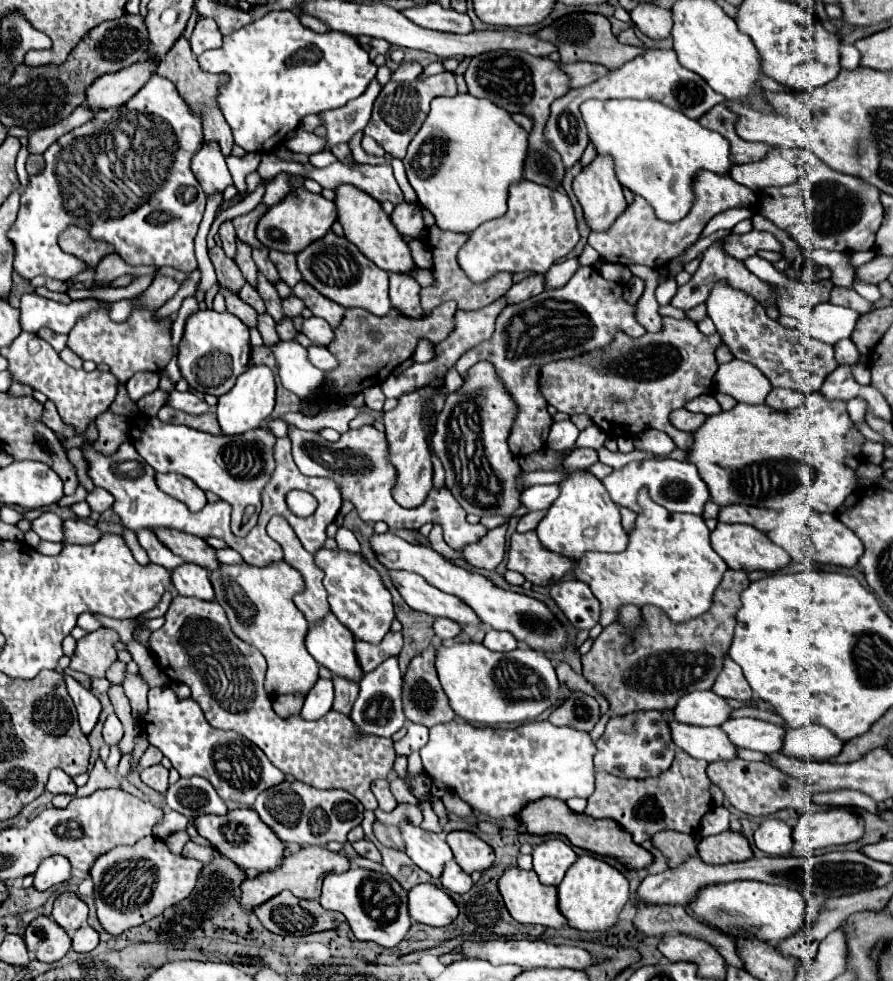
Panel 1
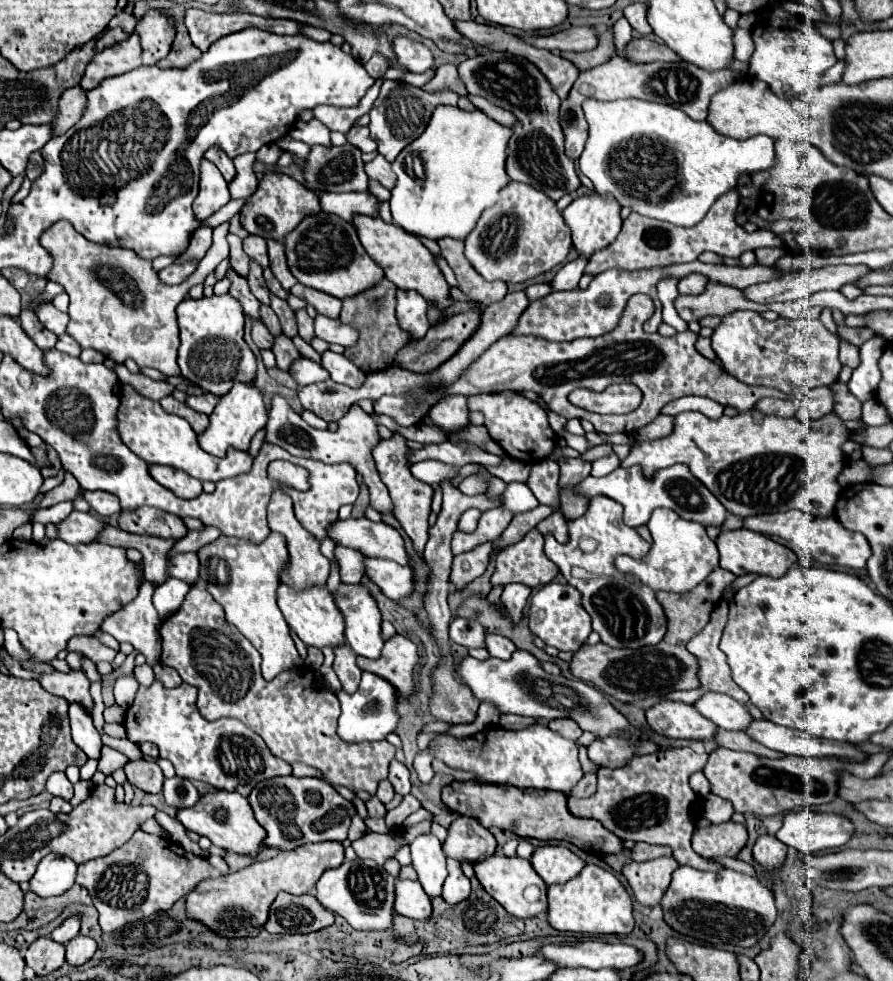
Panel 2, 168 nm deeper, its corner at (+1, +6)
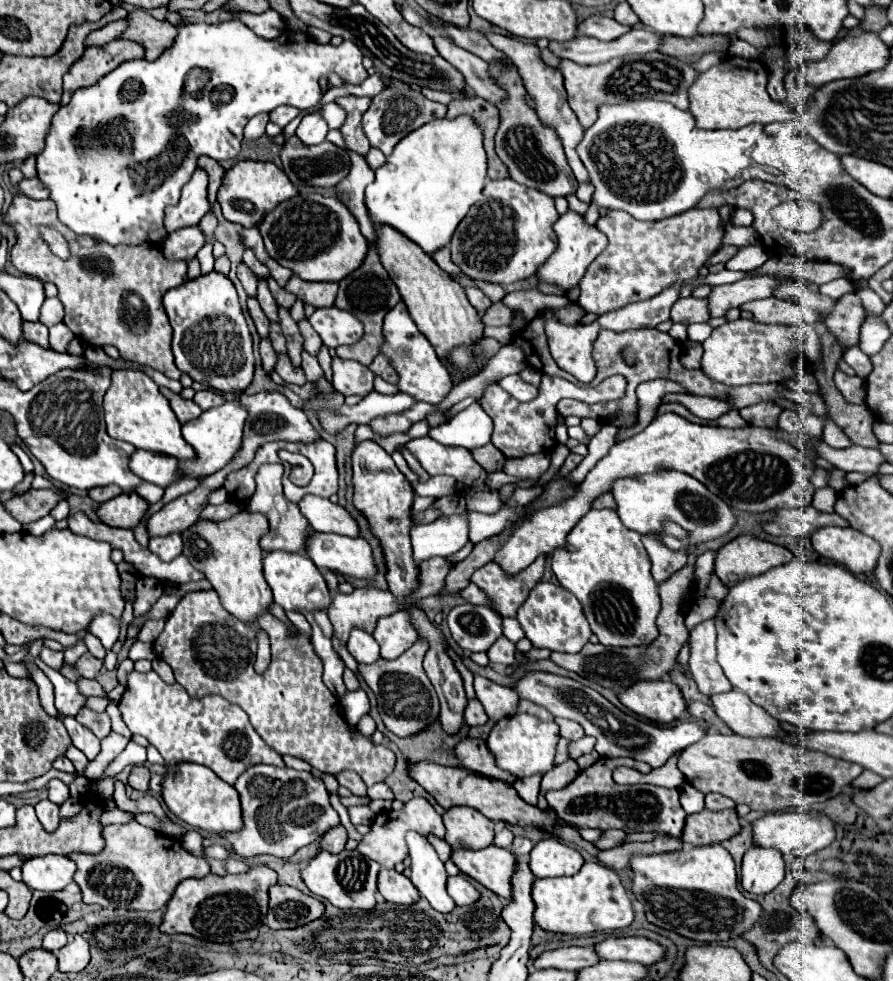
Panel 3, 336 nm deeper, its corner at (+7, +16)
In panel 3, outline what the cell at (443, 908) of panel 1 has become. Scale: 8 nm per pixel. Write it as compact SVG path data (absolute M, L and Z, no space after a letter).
M380 870L378 876L378 892L394 904L414 904L420 894L418 888L412 884L410 878L406 878L404 874L398 874L396 870Z

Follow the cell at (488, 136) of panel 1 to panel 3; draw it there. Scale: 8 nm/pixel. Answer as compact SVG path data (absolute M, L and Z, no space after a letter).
M464 114L456 118L436 118L404 136L386 158L386 164L376 170L376 180L366 188L368 212L374 224L388 224L400 230L424 252L432 254L450 242L456 226L468 214L470 206L480 198L486 180L486 168L488 162L484 150L484 130L480 124L476 124L476 120Z

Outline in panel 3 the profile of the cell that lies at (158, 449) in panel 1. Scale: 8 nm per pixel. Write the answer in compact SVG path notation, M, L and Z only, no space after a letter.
M114 370L112 386L104 396L104 420L112 438L130 442L136 448L168 454L178 460L192 460L196 450L182 438L180 422L172 412L168 400L160 394L158 386L146 372L140 370Z

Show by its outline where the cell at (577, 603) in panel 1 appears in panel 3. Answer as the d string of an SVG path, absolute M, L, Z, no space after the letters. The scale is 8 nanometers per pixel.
M538 582L524 604L518 608L518 622L522 624L526 638L532 640L536 648L550 648L554 652L580 652L582 646L590 640L592 630L584 618L582 604L574 594L564 590L560 584Z

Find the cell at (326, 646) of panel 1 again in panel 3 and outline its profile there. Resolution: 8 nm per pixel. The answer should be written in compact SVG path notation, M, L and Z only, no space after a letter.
M288 552L264 554L264 576L274 592L274 602L280 604L284 610L318 612L328 610L332 604L332 596L324 576L306 554L288 554Z

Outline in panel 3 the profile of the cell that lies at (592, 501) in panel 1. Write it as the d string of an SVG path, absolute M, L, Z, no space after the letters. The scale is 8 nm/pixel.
M590 510L580 518L566 538L566 546L550 556L558 582L572 592L582 608L592 632L604 646L640 646L658 636L656 618L660 614L658 584L650 574L650 558L636 530L624 528L616 510Z

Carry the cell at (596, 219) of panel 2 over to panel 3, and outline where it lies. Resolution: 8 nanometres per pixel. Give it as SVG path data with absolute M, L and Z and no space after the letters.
M568 210L562 214L556 224L554 224L556 236L558 236L558 248L556 252L538 268L538 278L540 282L550 282L558 284L564 292L568 292L572 286L578 286L580 276L584 276L588 264L606 248L608 238L596 228L596 224L588 224L582 214Z

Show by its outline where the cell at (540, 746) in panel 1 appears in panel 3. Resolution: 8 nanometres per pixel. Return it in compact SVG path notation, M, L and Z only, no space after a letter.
M516 714L516 716L498 720L496 726L490 730L486 744L498 768L508 770L516 778L526 778L534 774L546 774L548 770L554 768L558 740L560 740L560 734L554 722L542 722L530 714Z

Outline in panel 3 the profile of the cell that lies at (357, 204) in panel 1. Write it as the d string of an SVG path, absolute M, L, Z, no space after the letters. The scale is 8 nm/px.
M374 224L374 232L374 246L380 254L382 266L388 270L394 284L398 286L418 330L432 342L438 356L444 356L444 352L448 352L448 348L454 348L456 344L468 344L468 340L482 338L484 326L480 324L476 308L468 302L464 288L450 274L440 270L430 254L424 254L424 250L416 246L416 242L406 240L404 234L388 224Z

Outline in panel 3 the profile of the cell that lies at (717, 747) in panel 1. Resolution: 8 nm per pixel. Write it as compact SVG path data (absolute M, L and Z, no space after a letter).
M640 680L634 686L620 692L618 698L626 708L656 724L670 724L688 716L688 704L680 688L672 680Z

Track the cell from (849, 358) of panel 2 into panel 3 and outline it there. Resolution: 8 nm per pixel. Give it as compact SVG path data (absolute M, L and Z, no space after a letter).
M850 346L850 348L846 348L842 360L844 360L846 364L850 364L850 366L854 368L856 376L860 376L860 378L866 378L868 372L872 370L870 358L868 358L868 356L858 348L858 346Z

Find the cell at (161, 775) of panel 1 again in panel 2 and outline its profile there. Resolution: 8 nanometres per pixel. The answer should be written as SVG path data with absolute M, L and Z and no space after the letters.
M136 760L136 762L128 762L124 766L126 778L132 786L150 792L150 794L158 794L162 790L162 782L164 782L164 774L160 770L160 766L154 760Z

